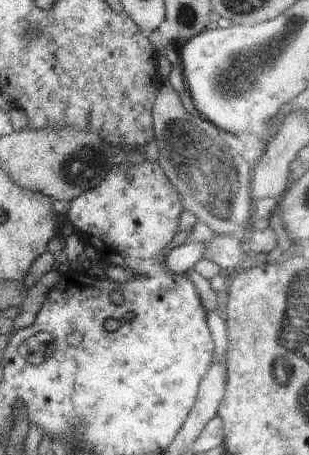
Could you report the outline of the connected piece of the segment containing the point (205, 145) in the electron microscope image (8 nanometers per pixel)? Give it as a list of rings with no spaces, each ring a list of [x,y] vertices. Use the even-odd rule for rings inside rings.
[[[168,78],[164,79],[163,86],[158,90],[159,96],[156,96],[157,102],[154,101],[152,108],[152,117],[154,120],[154,138],[155,142],[160,148],[160,155],[158,157],[158,163],[162,166],[165,176],[170,180],[170,183],[178,190],[178,195],[180,196],[180,204],[182,205],[182,212],[192,212],[199,223],[206,224],[215,232],[216,235],[237,235],[237,230],[243,230],[245,226],[250,226],[249,218],[254,212],[254,208],[251,206],[249,187],[252,179],[252,167],[241,157],[238,149],[233,146],[233,140],[223,136],[222,130],[211,124],[209,121],[202,119],[202,117],[187,114],[186,110],[181,104],[181,99],[179,98],[179,93],[171,86],[170,80]]]

